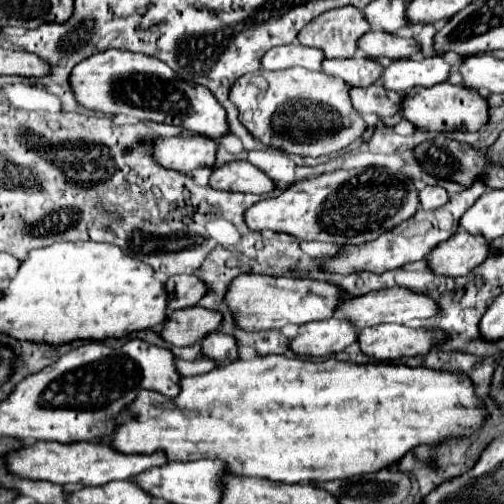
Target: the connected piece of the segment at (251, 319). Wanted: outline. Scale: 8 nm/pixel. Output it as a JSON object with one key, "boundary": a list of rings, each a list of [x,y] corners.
{"boundary":[[[240,275],[232,281],[226,303],[236,315],[236,325],[248,333],[282,329],[282,325],[294,323],[304,325],[310,321],[330,319],[342,301],[354,295],[344,293],[340,287],[318,281],[318,279],[296,279],[296,277],[268,277],[268,275]]]}

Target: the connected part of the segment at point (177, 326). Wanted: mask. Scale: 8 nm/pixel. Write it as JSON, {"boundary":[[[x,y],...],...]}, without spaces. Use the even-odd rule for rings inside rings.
{"boundary":[[[196,305],[172,311],[162,331],[158,331],[158,335],[166,343],[172,343],[176,347],[188,347],[192,343],[200,343],[208,333],[216,331],[220,323],[222,323],[222,313]]]}

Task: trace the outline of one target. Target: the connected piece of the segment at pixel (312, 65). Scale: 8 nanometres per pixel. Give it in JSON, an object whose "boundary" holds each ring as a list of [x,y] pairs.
{"boundary":[[[292,43],[292,45],[270,49],[264,55],[262,67],[270,69],[270,71],[280,71],[280,69],[290,69],[290,67],[304,67],[310,71],[322,71],[322,61],[324,61],[324,53],[320,53],[320,49]]]}

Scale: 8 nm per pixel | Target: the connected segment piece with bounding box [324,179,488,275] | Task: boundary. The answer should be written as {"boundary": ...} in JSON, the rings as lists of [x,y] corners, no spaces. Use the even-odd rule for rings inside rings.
{"boundary":[[[478,179],[470,187],[466,187],[462,193],[456,193],[442,209],[434,209],[434,211],[424,211],[422,209],[422,211],[418,211],[414,217],[404,221],[404,225],[398,225],[396,229],[392,229],[392,233],[384,233],[380,239],[370,241],[368,245],[348,247],[348,251],[344,255],[324,261],[324,269],[326,271],[334,271],[334,273],[344,273],[344,275],[346,273],[360,273],[360,271],[384,273],[384,271],[398,269],[398,267],[402,267],[406,263],[412,263],[412,261],[422,261],[422,259],[426,259],[426,255],[436,245],[440,245],[442,241],[446,241],[448,237],[452,237],[458,231],[460,217],[486,191],[488,191],[486,183],[482,179]]]}

